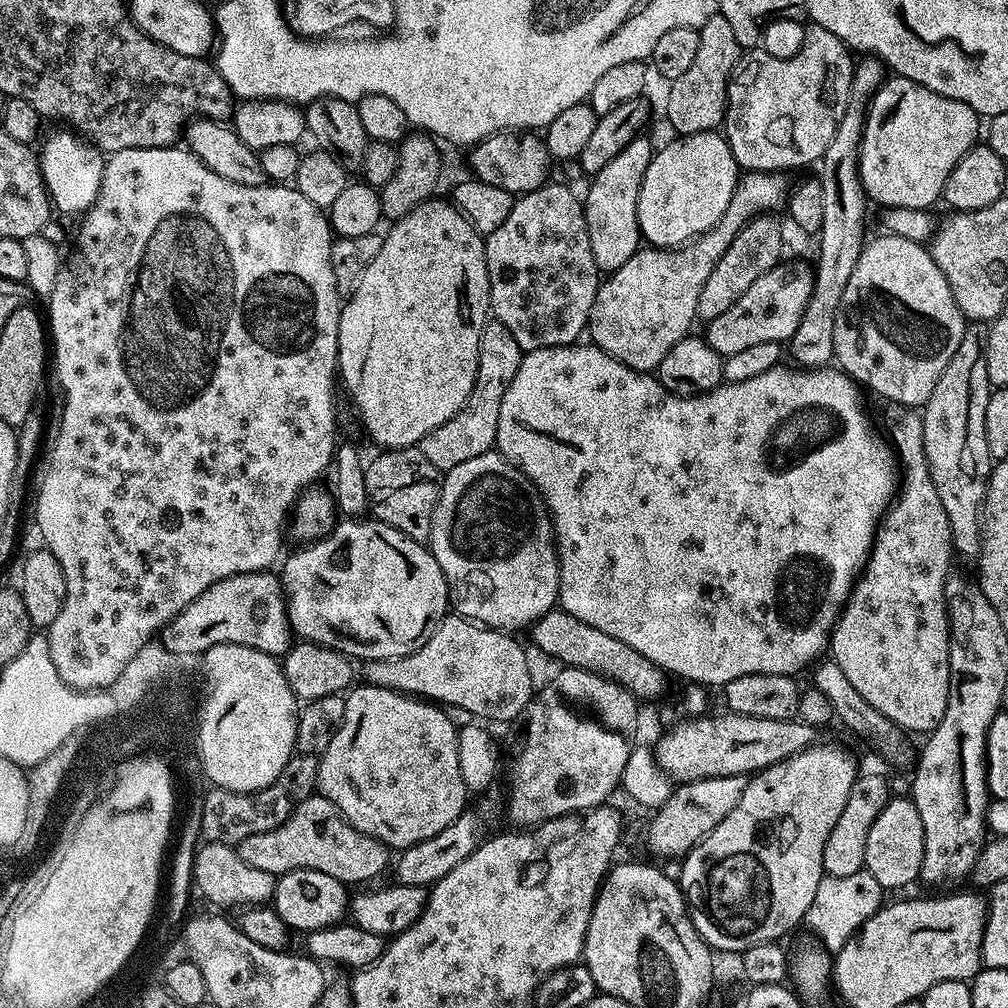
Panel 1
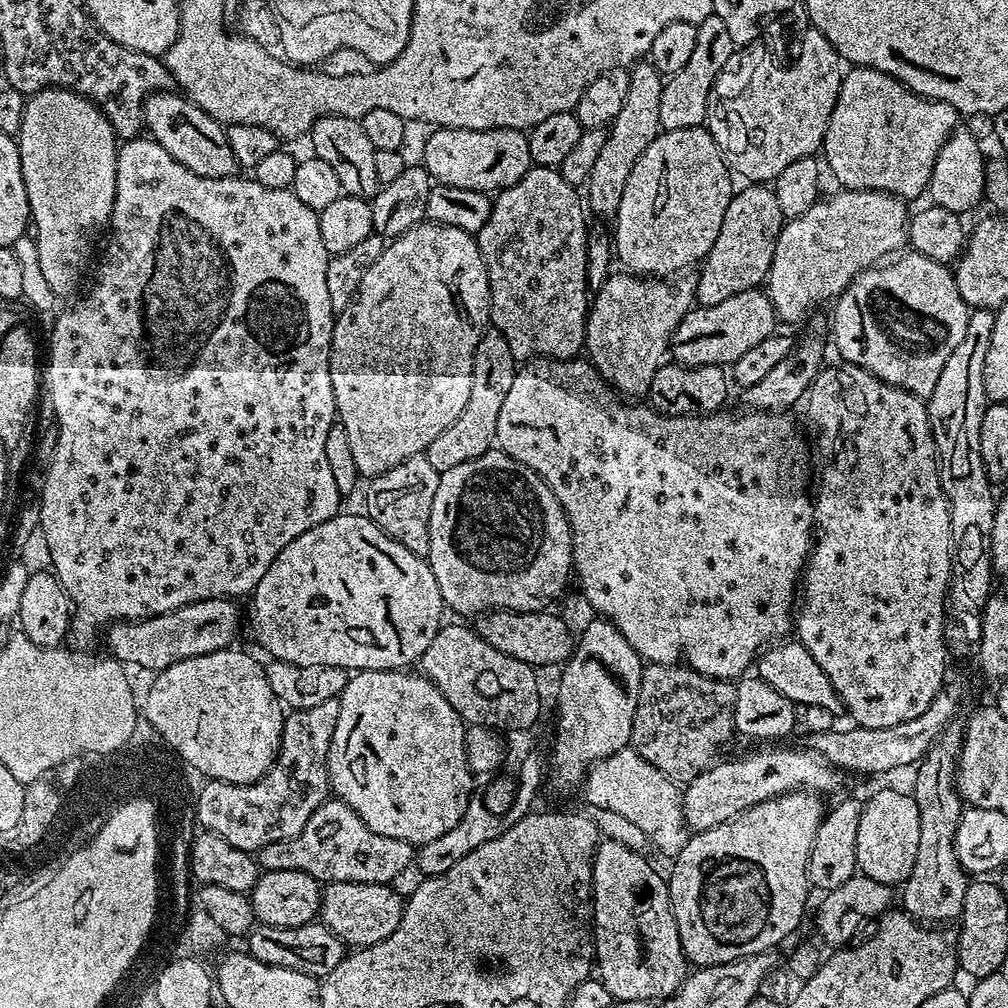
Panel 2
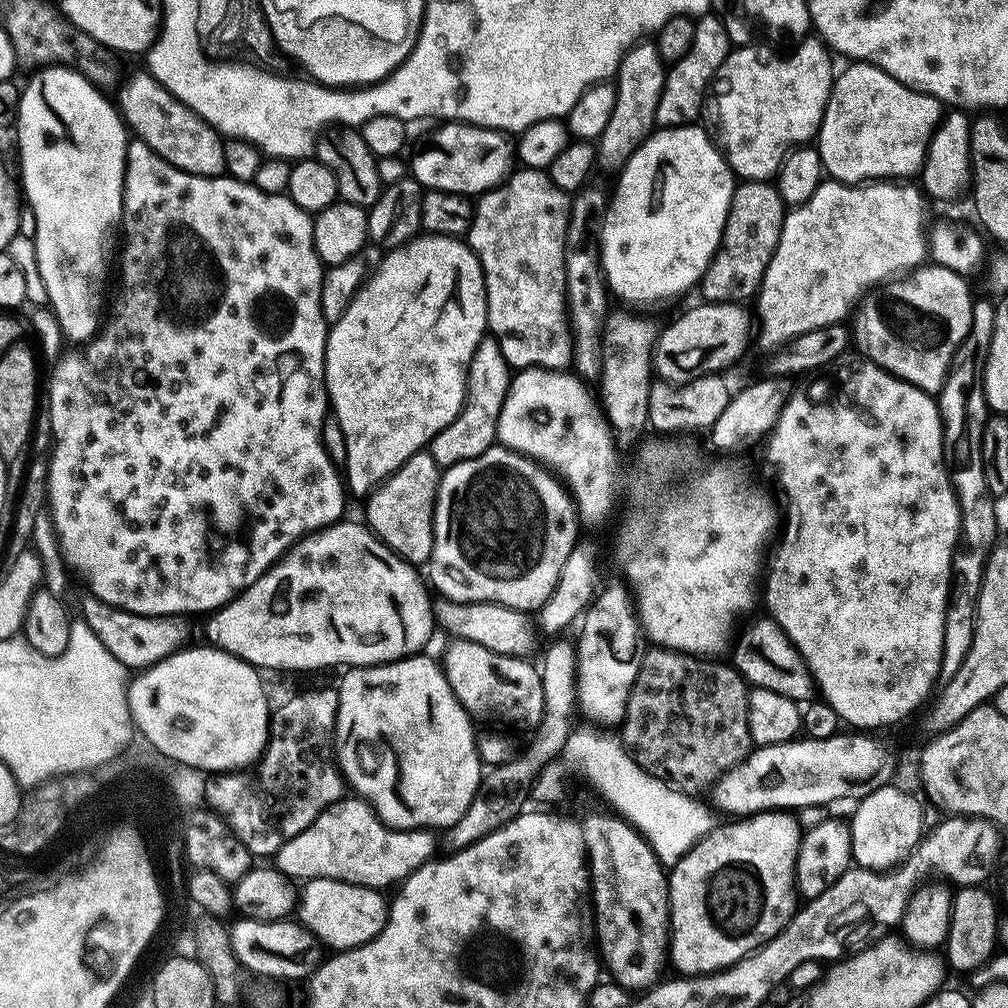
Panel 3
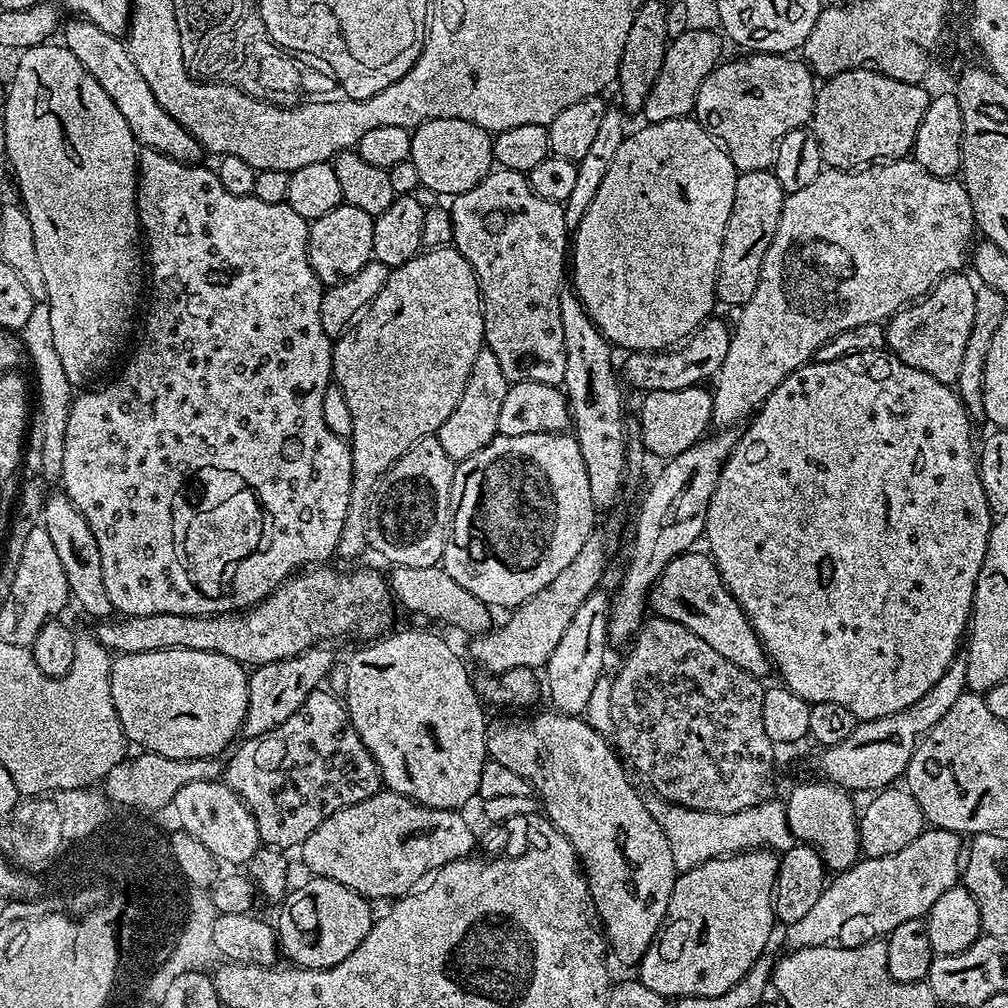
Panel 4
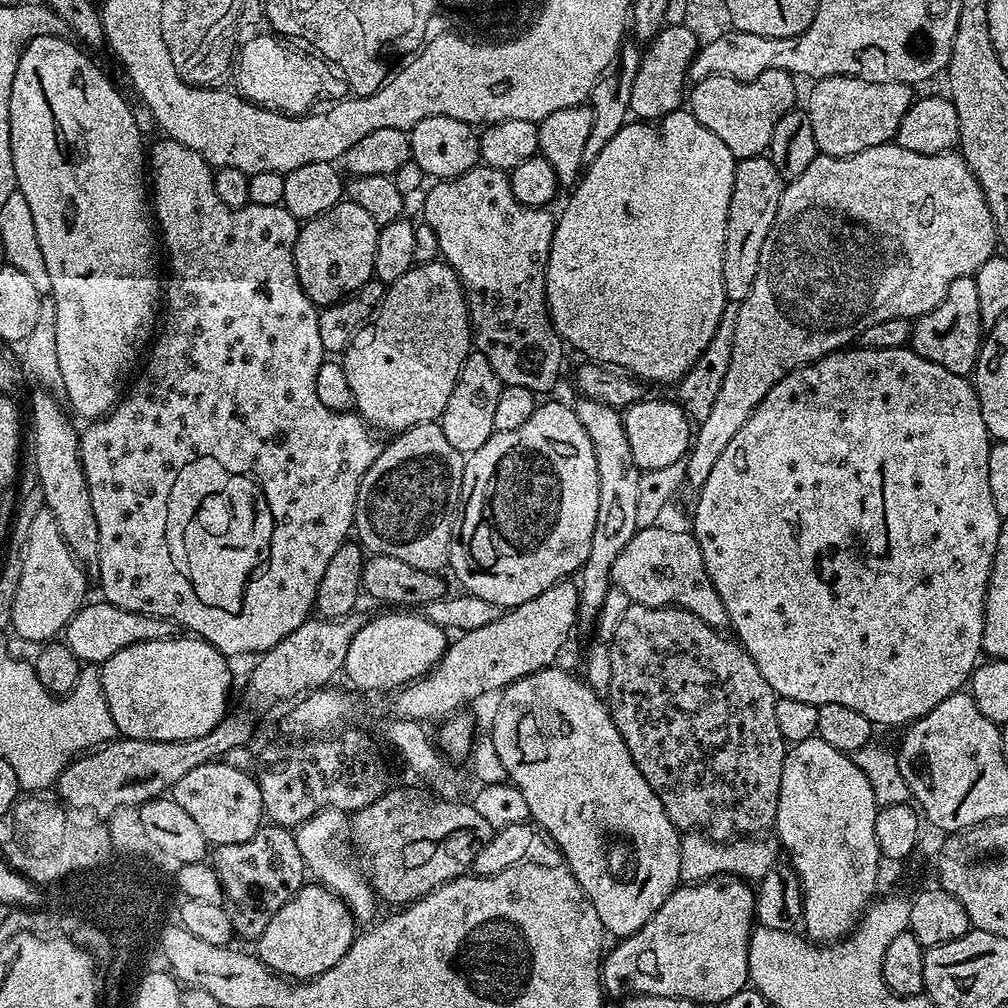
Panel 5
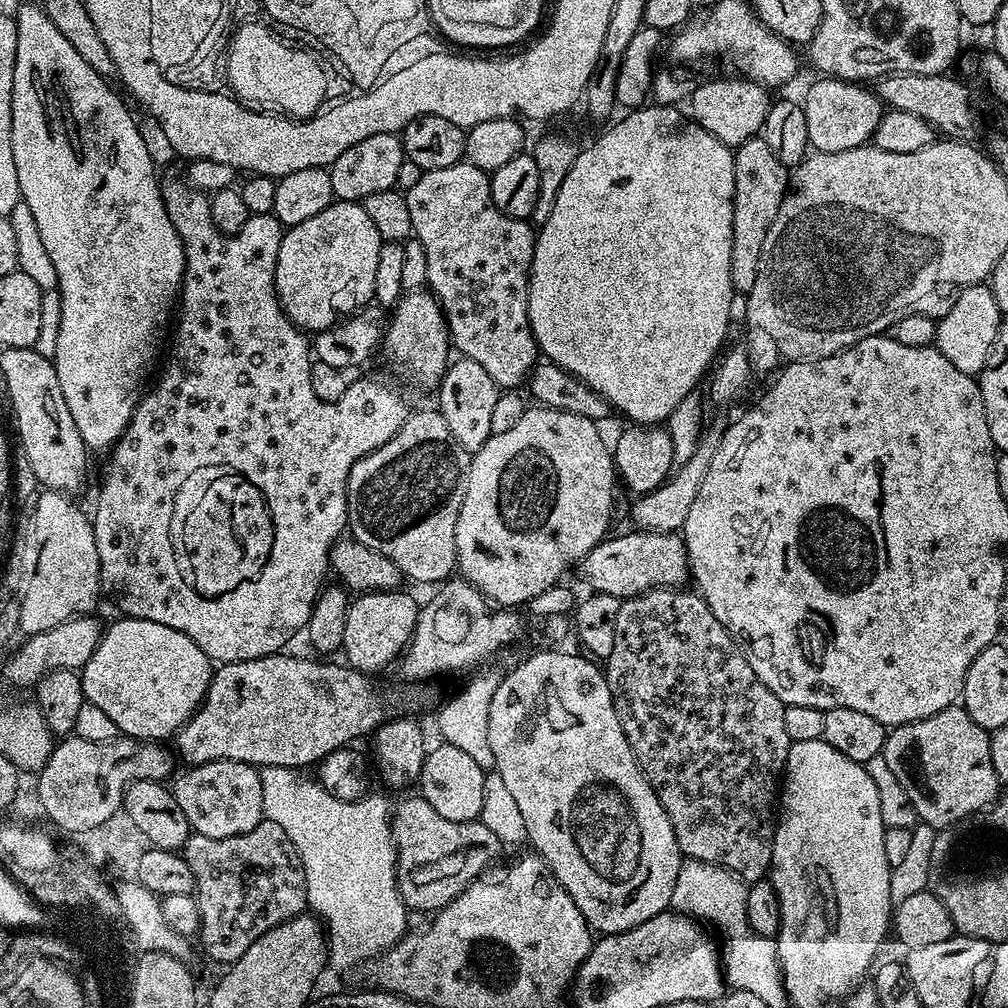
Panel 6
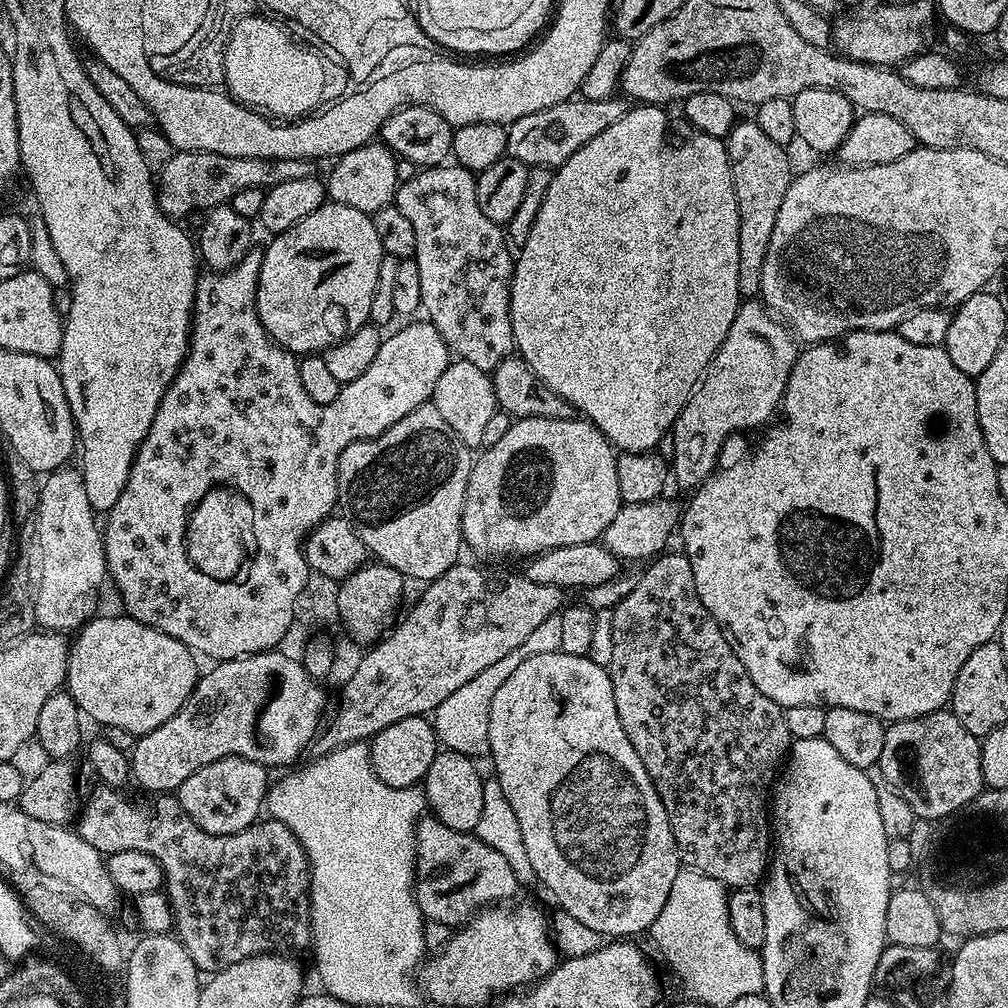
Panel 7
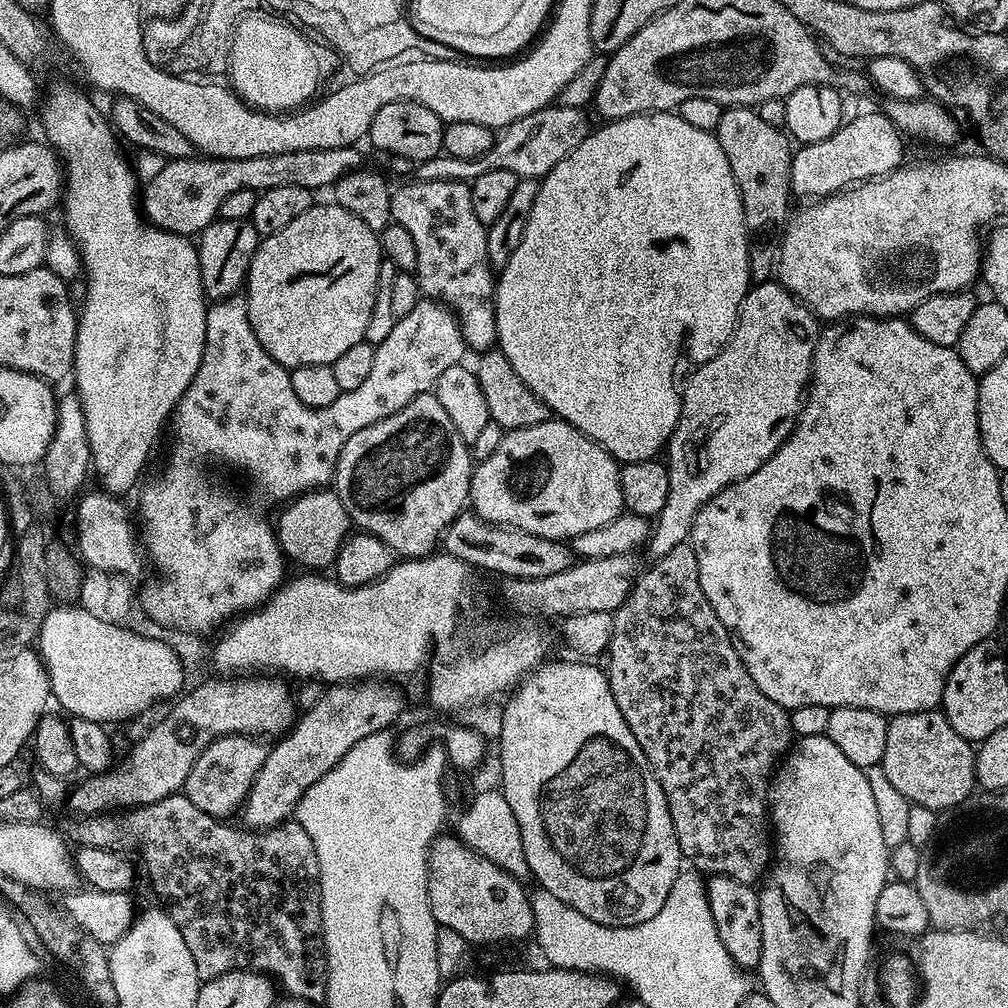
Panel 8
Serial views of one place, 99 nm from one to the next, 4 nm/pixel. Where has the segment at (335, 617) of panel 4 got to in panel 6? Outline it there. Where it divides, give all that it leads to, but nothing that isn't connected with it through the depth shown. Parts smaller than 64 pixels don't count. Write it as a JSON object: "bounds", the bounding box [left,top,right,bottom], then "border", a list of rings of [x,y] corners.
{"bounds":[5,614,102,689],"border":[[[92,614],[73,616],[71,620],[64,621],[44,633],[29,635],[24,640],[25,644],[5,662],[5,678],[16,688],[31,689],[47,672],[59,668],[83,669],[84,665],[90,664],[90,654],[94,654],[102,635],[102,624],[95,618]]]}

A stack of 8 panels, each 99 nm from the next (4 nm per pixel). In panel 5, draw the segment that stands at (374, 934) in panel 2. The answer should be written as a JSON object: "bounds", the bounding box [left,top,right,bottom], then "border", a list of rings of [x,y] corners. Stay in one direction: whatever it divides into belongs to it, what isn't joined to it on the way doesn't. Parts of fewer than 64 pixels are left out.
{"bounds":[254,882,358,982],"border":[[[308,882],[296,891],[286,906],[282,906],[282,910],[278,910],[278,914],[274,914],[274,918],[270,918],[266,930],[262,930],[255,941],[254,952],[270,972],[293,982],[303,982],[330,970],[330,966],[350,950],[357,935],[358,921],[348,909],[347,902],[323,884]]]}

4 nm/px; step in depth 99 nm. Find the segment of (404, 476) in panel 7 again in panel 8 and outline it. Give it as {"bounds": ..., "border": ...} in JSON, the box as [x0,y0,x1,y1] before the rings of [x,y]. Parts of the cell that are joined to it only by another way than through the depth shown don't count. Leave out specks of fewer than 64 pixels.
{"bounds":[334,392,474,558],"border":[[[423,392],[415,396],[402,410],[374,422],[346,446],[336,463],[334,491],[346,506],[349,521],[359,531],[377,536],[397,557],[415,558],[427,556],[437,551],[444,531],[454,522],[454,518],[465,511],[472,495],[472,470],[474,461],[470,446],[454,430],[454,422],[442,410],[442,402],[432,392]]]}

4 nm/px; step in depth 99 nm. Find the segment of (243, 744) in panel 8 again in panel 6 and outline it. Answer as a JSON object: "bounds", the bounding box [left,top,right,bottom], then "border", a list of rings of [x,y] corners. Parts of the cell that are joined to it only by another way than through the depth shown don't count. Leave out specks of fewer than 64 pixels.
{"bounds":[171,760,264,838],"border":[[[233,760],[194,764],[171,785],[171,792],[188,819],[191,831],[206,838],[234,838],[250,834],[264,819],[260,768]]]}

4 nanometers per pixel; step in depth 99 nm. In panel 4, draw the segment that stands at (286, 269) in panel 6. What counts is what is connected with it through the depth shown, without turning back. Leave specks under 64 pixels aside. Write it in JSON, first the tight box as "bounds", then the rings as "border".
{"bounds":[308,202,373,285],"border":[[[341,202],[334,210],[330,210],[330,214],[322,214],[322,218],[311,221],[308,230],[308,261],[321,285],[337,284],[373,259],[373,219],[373,216],[366,214],[366,210],[358,210],[358,206]]]}

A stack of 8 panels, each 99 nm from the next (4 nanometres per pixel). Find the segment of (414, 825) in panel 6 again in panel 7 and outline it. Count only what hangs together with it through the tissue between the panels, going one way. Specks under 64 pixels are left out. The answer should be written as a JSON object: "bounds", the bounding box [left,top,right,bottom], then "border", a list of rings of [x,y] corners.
{"bounds":[414,818,518,926],"border":[[[424,818],[417,824],[414,891],[425,921],[463,926],[477,912],[511,901],[516,890],[518,883],[510,863],[477,835],[452,830],[435,818]]]}

